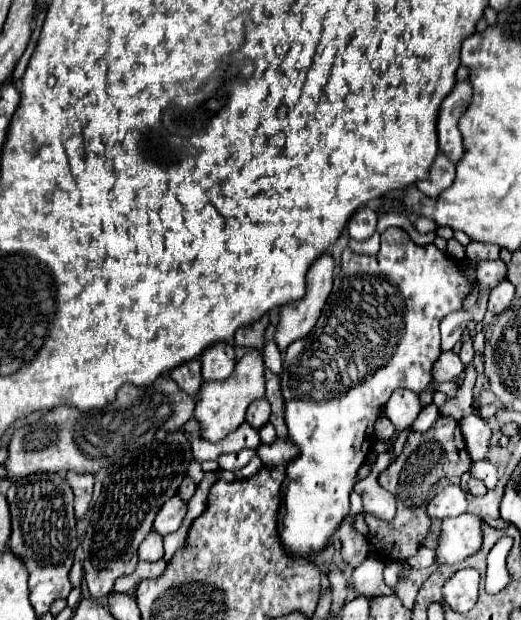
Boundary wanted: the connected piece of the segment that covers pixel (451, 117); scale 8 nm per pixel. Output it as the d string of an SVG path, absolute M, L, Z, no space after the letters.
M461 80L455 84L451 94L443 100L437 120L437 134L439 134L439 150L445 152L445 156L457 164L463 154L463 136L459 130L459 118L465 114L473 100L473 86L469 80Z

